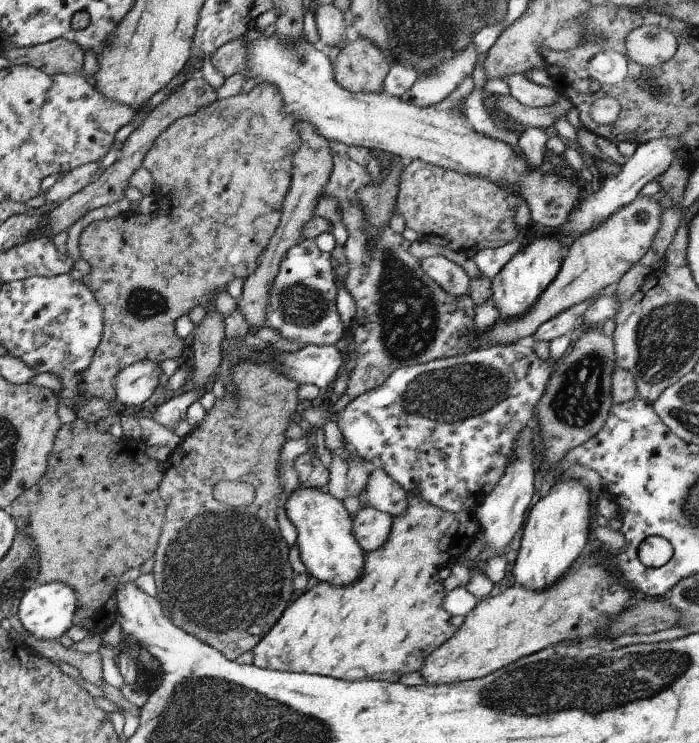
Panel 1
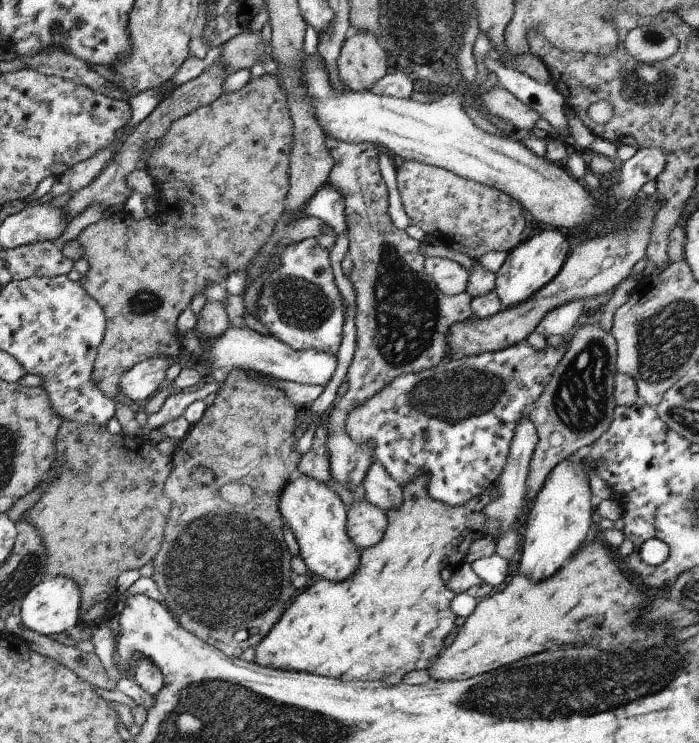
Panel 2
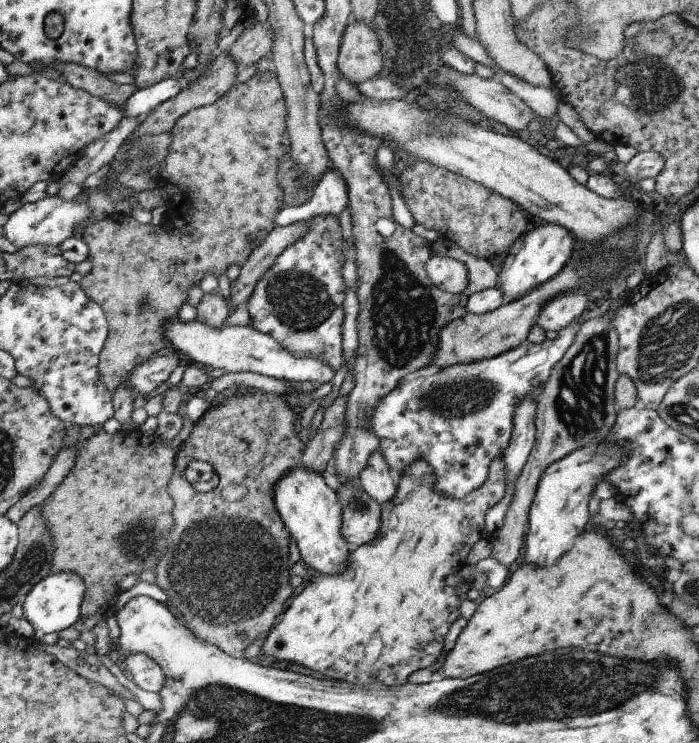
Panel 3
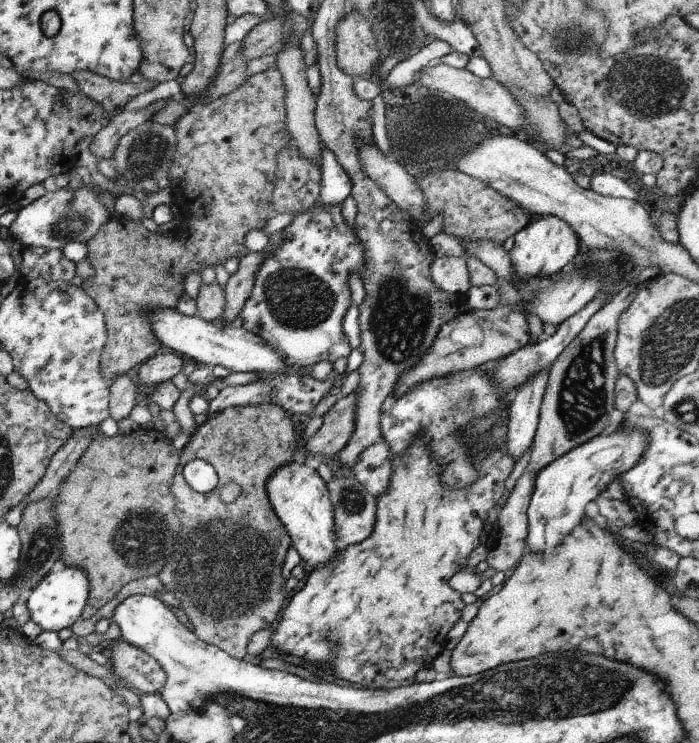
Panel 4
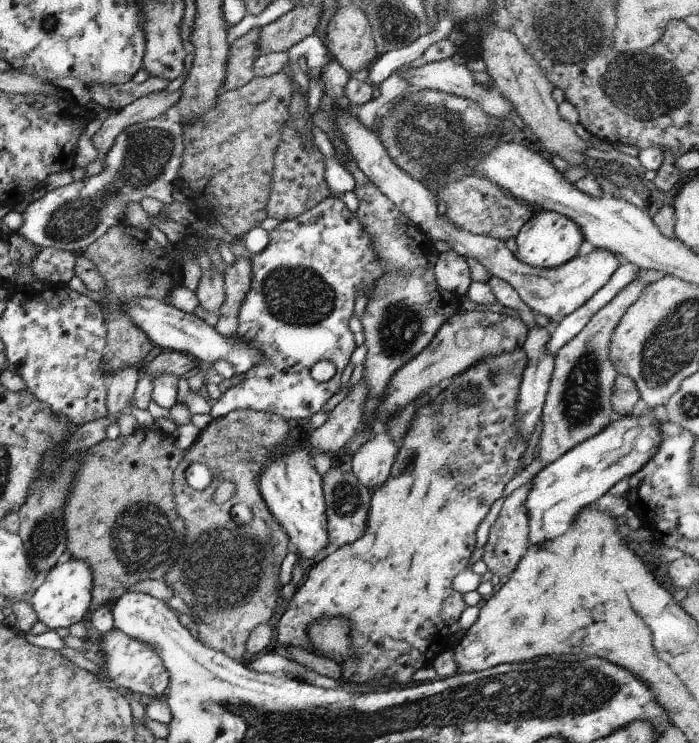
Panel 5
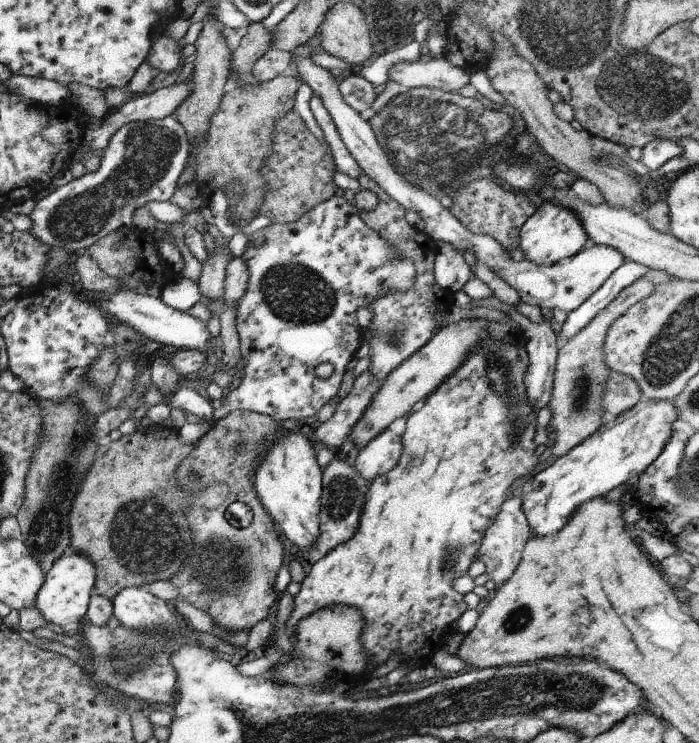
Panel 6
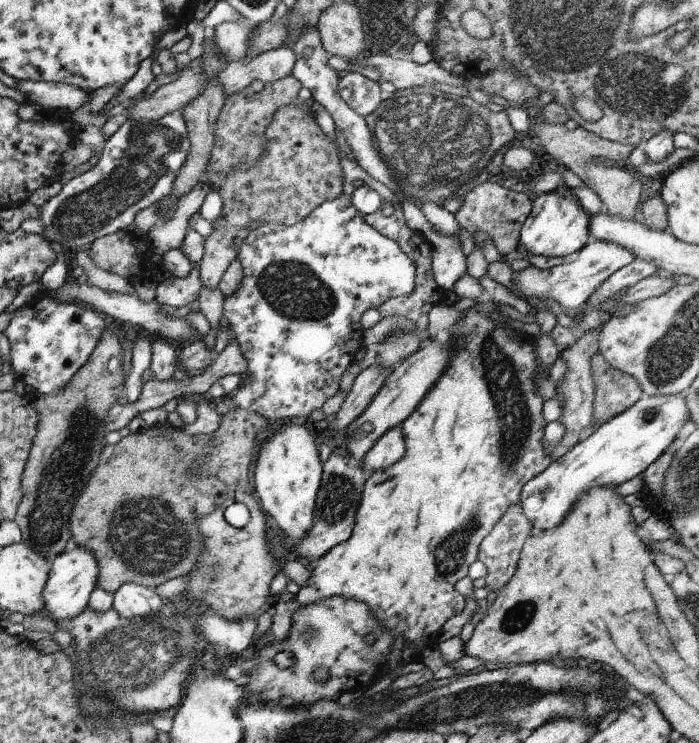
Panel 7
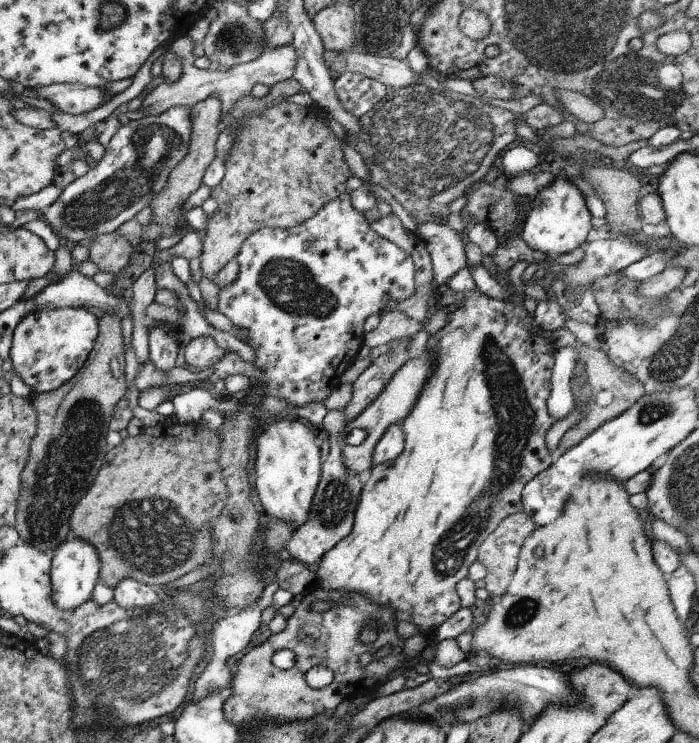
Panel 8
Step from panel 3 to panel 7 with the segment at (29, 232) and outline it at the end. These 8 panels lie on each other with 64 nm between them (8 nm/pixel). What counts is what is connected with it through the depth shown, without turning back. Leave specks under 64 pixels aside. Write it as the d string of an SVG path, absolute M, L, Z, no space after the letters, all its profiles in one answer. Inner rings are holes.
M175 109L165 116L160 116L158 119L127 119L122 125L114 132L105 142L103 142L104 147L101 149L101 156L99 155L98 161L95 166L92 166L89 170L71 178L66 184L61 187L60 193L49 198L42 206L37 208L39 213L39 220L45 227L45 240L55 241L60 244L63 248L69 248L73 250L79 250L81 246L89 247L89 244L93 242L96 238L117 232L125 228L128 224L134 221L134 216L141 209L147 208L149 204L155 204L155 202L161 200L165 195L168 195L171 190L171 185L179 168L182 167L183 161L187 156L190 144L188 141L186 124L184 123L182 117L182 109Z

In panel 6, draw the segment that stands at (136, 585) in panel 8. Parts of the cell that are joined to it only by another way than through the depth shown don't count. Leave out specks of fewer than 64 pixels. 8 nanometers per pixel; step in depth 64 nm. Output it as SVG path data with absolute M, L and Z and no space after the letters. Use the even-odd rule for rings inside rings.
M143 587L122 588L112 599L112 615L125 629L175 628L175 619L179 618L170 604L153 596Z

